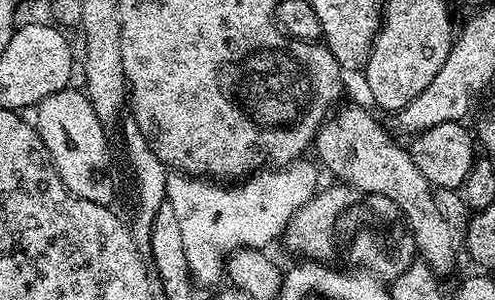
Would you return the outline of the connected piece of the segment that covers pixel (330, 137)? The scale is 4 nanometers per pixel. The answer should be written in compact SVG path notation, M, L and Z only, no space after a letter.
M357 104L340 108L326 116L313 139L311 148L314 153L317 151L316 163L322 169L325 167L334 176L333 180L342 185L390 199L401 212L401 218L413 236L413 247L420 259L424 260L434 275L444 278L457 260L459 244L453 241L454 229L439 214L439 204L433 201L434 193L427 178L419 174L419 166L415 166L408 147L400 148L367 109Z

